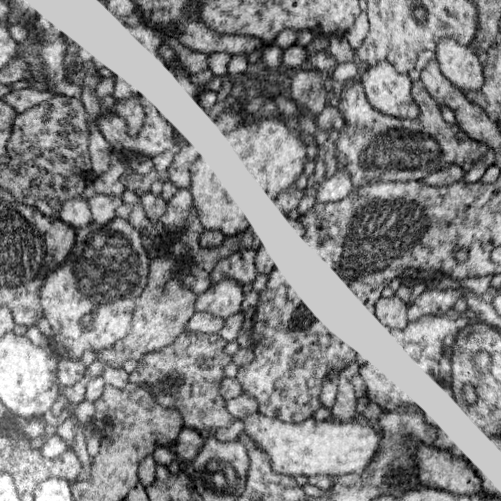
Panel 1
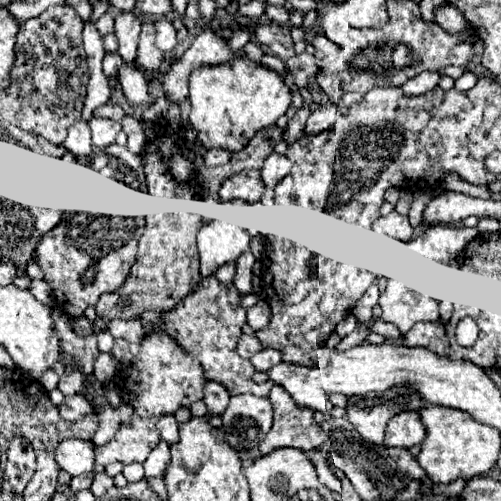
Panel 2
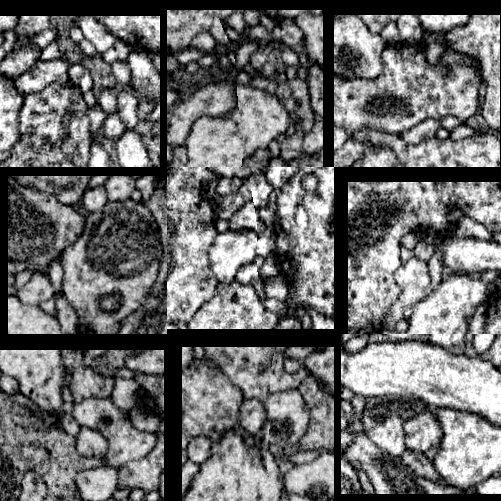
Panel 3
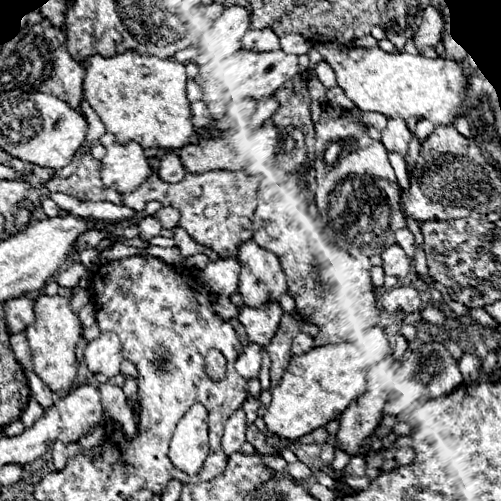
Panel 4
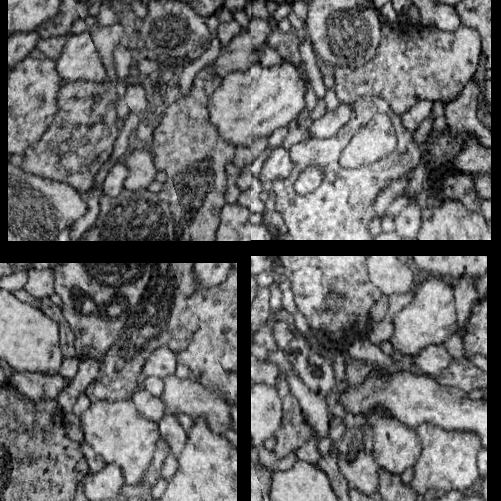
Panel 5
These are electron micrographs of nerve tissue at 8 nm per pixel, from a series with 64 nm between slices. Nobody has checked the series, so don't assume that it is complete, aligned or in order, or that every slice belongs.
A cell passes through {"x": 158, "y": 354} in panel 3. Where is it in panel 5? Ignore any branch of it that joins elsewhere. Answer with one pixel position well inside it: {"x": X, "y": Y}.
{"x": 162, "y": 363}

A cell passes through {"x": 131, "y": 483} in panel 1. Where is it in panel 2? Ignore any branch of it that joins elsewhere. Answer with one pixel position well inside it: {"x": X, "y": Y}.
{"x": 163, "y": 377}

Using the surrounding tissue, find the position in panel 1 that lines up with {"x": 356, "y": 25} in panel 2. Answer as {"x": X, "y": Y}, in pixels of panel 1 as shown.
{"x": 382, "y": 108}

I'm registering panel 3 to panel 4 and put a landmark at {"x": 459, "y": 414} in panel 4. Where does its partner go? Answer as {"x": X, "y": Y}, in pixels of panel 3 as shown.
{"x": 149, "y": 29}

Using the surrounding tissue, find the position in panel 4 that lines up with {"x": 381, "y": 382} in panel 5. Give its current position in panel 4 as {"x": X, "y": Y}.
{"x": 42, "y": 265}

